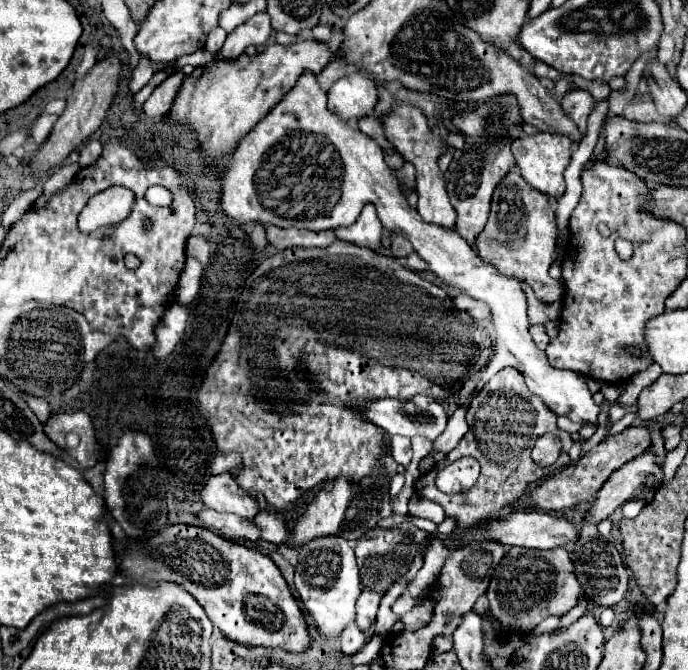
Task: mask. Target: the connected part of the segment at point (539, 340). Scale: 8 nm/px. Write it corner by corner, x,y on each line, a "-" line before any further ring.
535,324
535,326
531,326
531,336
533,336
535,344
537,344
541,350
547,348
549,338
547,338
547,332
545,332
545,326
543,326
543,324

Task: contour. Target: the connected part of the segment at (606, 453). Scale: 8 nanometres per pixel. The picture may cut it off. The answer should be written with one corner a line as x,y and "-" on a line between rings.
629,426
615,436
605,436
593,450
583,454
577,462
569,464
567,468
555,472
553,476
545,478
541,484
531,488
519,500
521,508
535,508
535,510
543,510
543,512
559,512
565,508
575,508
575,506
587,504
589,498
591,500
595,498
595,494
599,492
599,488
605,484
605,480
611,476
613,470
617,470
619,466
623,466
631,458
643,454
643,450
647,450
649,446
651,446
651,440
649,440
647,426

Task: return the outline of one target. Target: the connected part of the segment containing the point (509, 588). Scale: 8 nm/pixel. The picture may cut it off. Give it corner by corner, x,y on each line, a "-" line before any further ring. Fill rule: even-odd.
513,546
495,568
487,588
493,614
503,622
503,626
521,630
533,630
549,614
565,614
575,606
579,594
581,584
575,574
575,562
565,548
537,550
-
507,580
515,580
515,584
509,584

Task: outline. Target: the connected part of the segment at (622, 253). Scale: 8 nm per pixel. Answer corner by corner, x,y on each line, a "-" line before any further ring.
617,239
615,242
615,251
619,258
628,260
633,254
633,246
629,241

